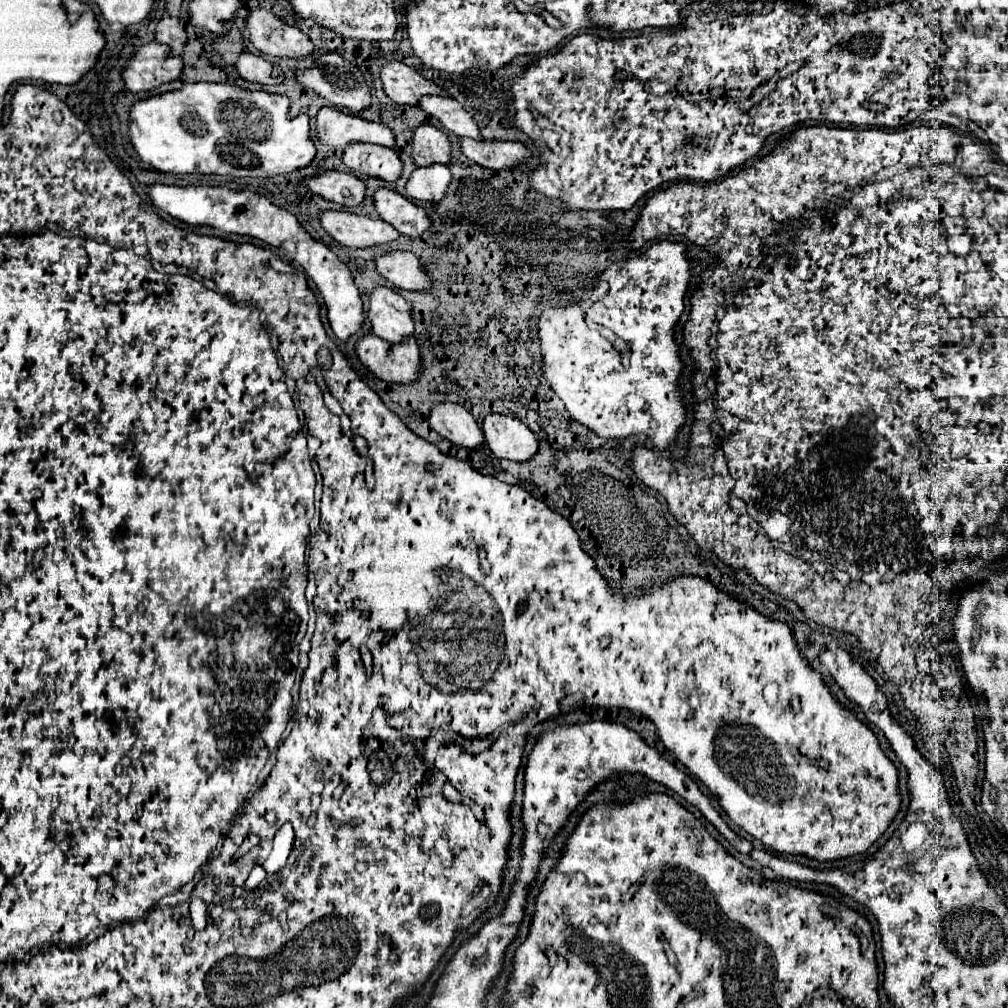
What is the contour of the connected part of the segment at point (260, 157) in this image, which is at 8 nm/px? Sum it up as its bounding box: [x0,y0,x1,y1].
[130,82,316,178]

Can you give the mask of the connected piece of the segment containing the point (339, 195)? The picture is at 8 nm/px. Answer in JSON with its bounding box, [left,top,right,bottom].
[306,172,366,206]

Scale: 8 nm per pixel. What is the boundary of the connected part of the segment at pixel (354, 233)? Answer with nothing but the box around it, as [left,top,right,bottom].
[322,212,400,248]

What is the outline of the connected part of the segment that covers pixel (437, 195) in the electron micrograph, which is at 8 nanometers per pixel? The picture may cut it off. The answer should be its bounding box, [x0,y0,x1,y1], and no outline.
[406,164,452,202]

